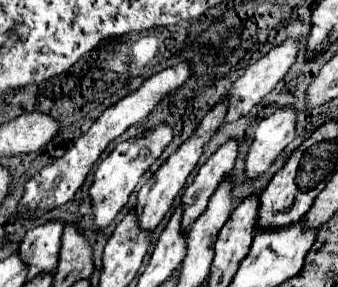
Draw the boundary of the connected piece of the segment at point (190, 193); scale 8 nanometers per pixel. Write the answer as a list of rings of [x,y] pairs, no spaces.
[[[229,139],[227,143],[223,143],[209,159],[207,163],[199,169],[197,177],[193,179],[193,183],[185,189],[183,199],[181,199],[181,231],[187,231],[191,227],[191,223],[195,223],[195,219],[207,209],[207,203],[211,199],[211,195],[215,193],[215,189],[219,187],[219,183],[231,173],[233,163],[237,159],[237,141]]]

